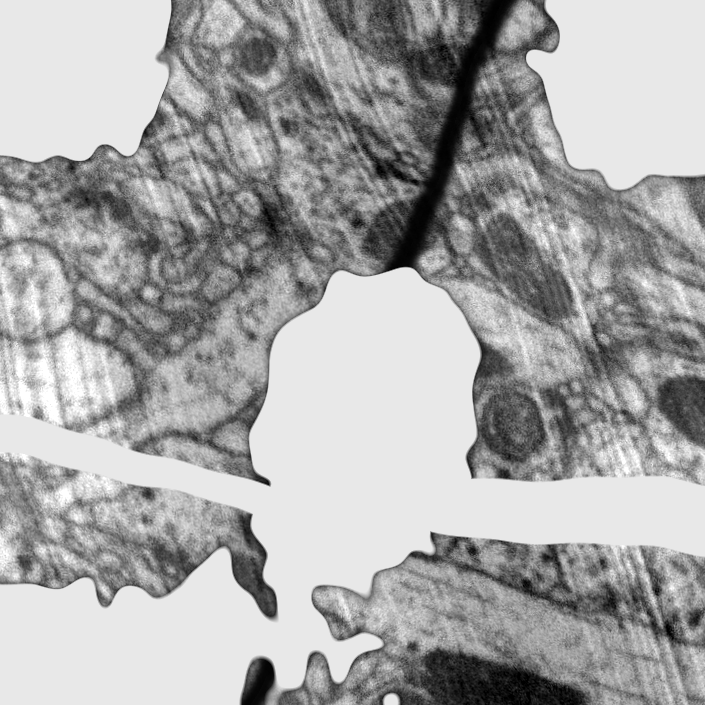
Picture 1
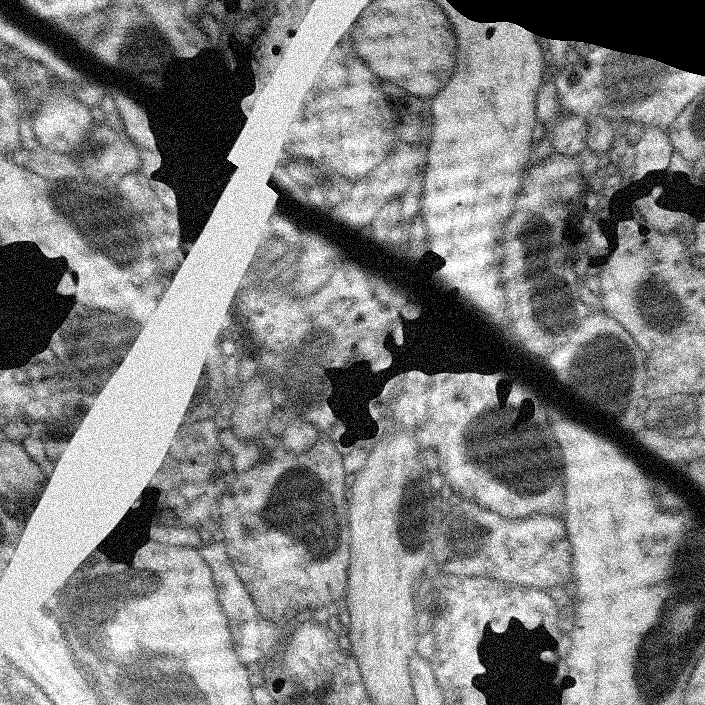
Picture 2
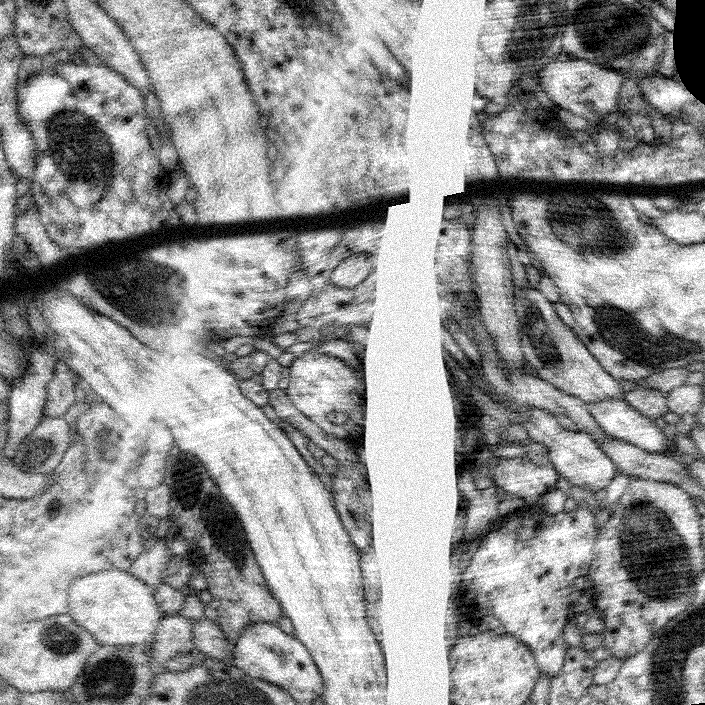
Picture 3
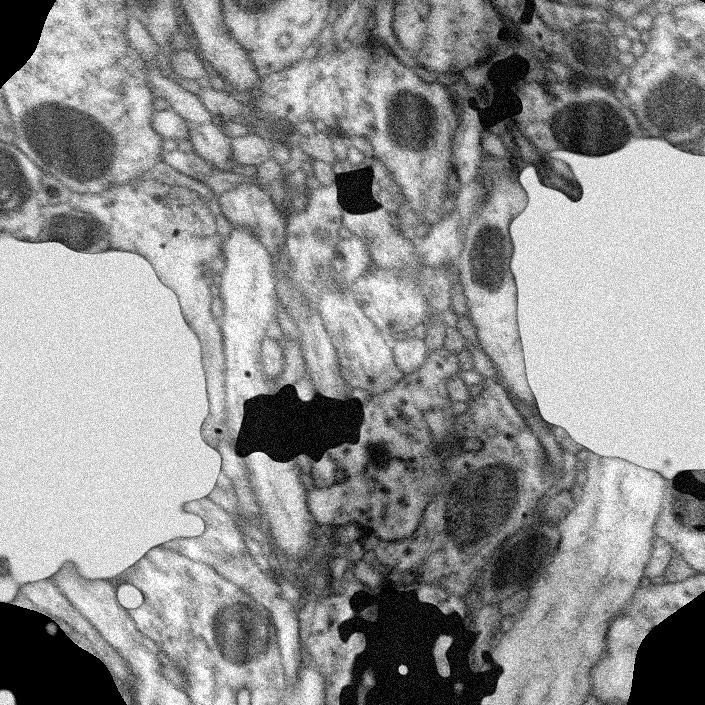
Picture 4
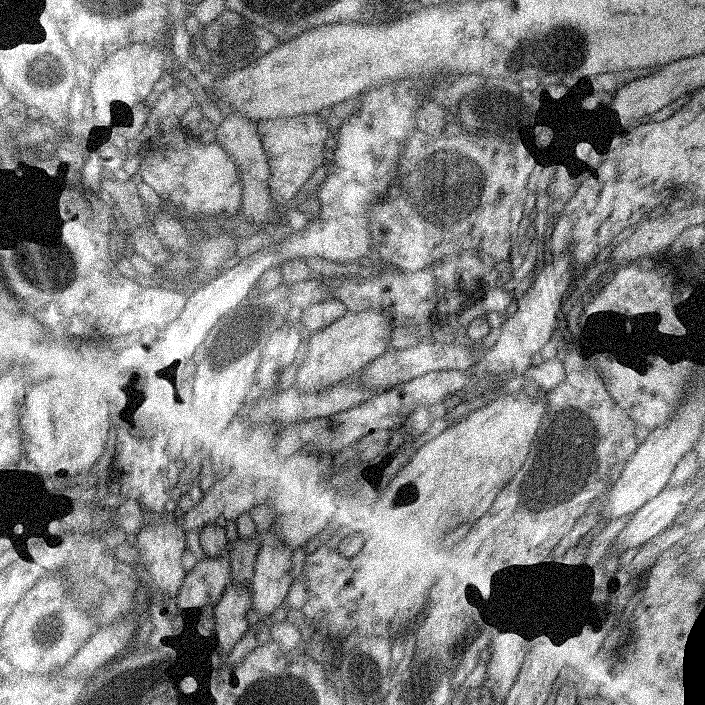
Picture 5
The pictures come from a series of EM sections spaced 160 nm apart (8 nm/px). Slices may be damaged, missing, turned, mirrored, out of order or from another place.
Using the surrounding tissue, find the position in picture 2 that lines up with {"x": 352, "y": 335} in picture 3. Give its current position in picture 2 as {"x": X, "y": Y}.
{"x": 383, "y": 293}

